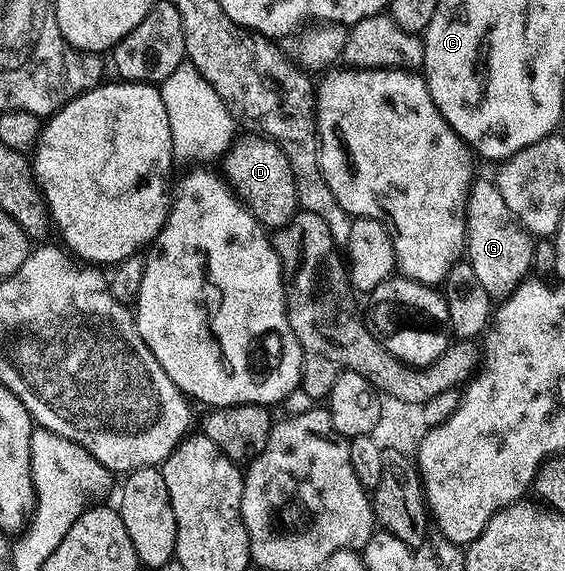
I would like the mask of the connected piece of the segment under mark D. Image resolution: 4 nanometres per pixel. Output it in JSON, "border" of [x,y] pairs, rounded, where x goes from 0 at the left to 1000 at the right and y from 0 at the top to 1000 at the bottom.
{"border":[[[465,238],[427,240],[411,250],[404,268],[393,278],[395,303],[402,317],[419,333],[450,380],[469,399],[501,399],[517,387],[527,371],[524,324],[513,280],[490,249]]]}

